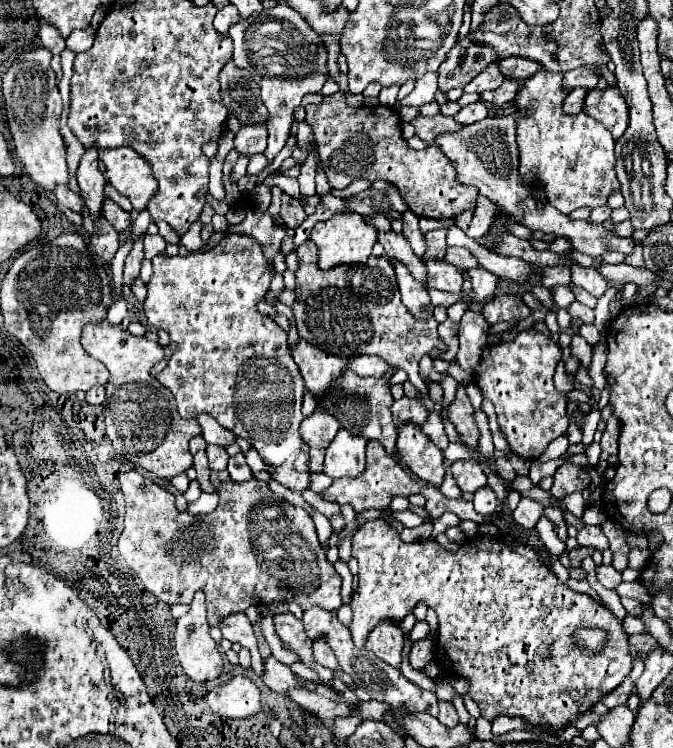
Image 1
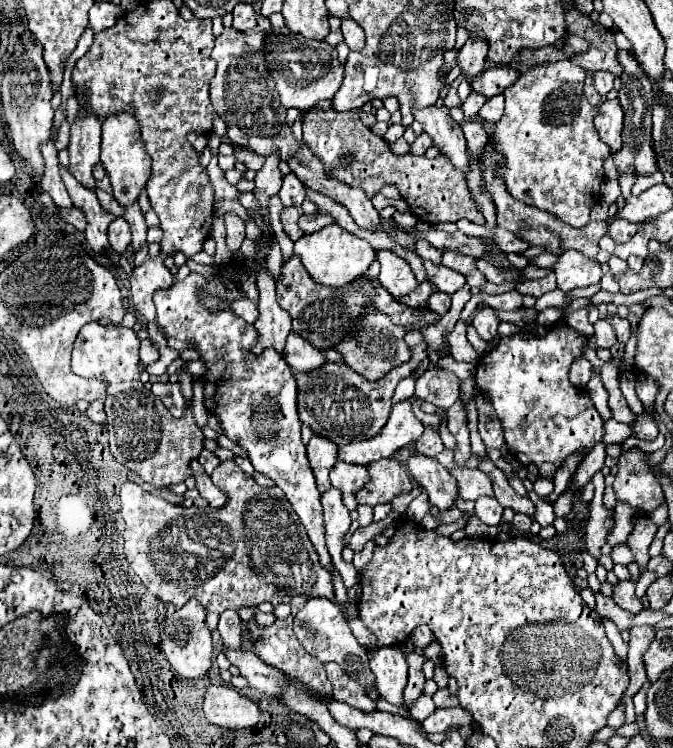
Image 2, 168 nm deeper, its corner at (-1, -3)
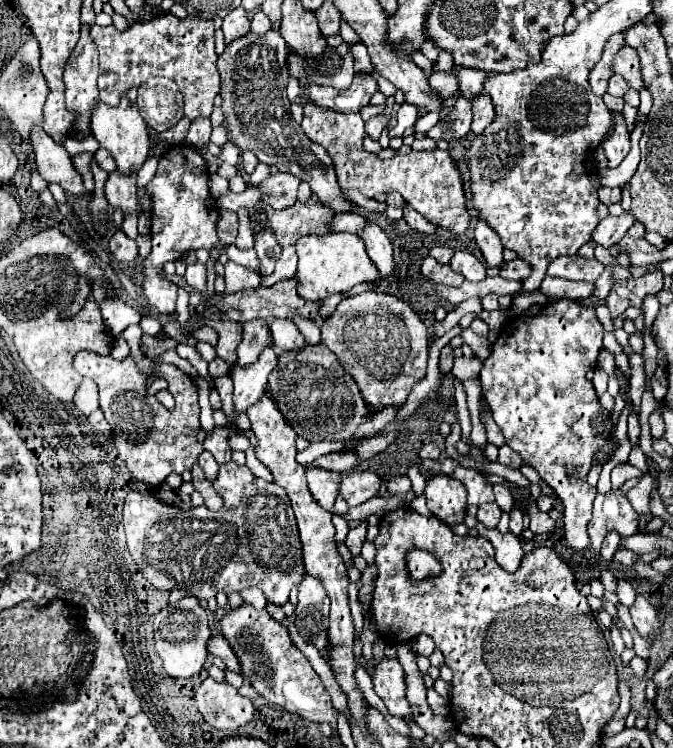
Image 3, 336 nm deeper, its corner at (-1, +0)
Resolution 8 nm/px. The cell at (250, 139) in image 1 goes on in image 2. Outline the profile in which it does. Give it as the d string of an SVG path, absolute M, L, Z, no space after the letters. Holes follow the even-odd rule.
M236 148L234 156L236 156L236 160L244 162L246 168L250 168L250 170L260 170L262 164L264 164L264 158L260 154L248 150L248 148Z

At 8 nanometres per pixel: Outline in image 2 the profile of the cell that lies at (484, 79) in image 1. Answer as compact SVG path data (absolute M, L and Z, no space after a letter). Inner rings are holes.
M472 92L468 98L466 98L466 102L462 104L462 110L464 110L464 118L474 118L478 112L480 112L480 108L484 106L484 102L486 102L488 98L484 96L484 94L478 94L478 92Z

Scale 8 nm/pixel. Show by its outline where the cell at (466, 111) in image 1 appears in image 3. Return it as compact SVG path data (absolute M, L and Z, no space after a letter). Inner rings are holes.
M478 221L476 229L474 229L474 241L480 247L488 267L502 265L504 259L502 259L500 237L496 237L496 233L492 233L492 229L488 229L488 225L484 225L484 221Z

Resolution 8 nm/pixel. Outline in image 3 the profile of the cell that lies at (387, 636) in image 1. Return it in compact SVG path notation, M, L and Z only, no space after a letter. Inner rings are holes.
M384 659L374 671L374 691L384 701L390 715L412 721L412 709L406 699L404 669L398 659Z

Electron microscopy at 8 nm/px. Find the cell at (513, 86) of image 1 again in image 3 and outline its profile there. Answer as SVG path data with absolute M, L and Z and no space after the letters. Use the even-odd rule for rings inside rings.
M482 93L478 97L472 99L472 133L480 135L494 117L494 109L492 109L492 101L488 101L488 95Z

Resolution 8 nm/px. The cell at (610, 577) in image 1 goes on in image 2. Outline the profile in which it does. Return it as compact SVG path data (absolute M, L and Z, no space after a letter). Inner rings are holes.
M620 580L620 582L616 582L612 598L624 610L630 610L630 612L640 612L642 610L640 598L634 596L634 582L632 580Z

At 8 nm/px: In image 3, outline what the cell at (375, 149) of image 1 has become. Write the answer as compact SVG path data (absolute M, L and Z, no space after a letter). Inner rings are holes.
M304 105L302 129L306 137L322 145L332 157L340 189L358 189L370 199L386 191L398 191L404 201L412 205L432 225L442 227L454 235L460 235L468 229L470 213L466 209L462 181L448 151L410 151L408 155L396 155L396 159L380 161L374 153L368 153L362 147L366 129L360 113L344 115L330 109L316 109L314 105Z

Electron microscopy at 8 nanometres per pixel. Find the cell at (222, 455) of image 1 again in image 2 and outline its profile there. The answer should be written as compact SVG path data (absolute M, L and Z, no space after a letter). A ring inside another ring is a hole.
M202 450L202 454L198 456L198 460L200 460L200 464L204 466L206 474L212 474L212 472L214 472L214 468L220 464L218 456L216 456L214 452L210 452L210 450Z

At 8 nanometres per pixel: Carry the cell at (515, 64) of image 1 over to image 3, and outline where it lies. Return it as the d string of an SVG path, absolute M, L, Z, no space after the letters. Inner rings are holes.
M460 69L458 71L458 91L460 91L460 95L466 97L466 99L480 95L482 85L484 85L484 77L488 77L488 73L480 73L476 69Z

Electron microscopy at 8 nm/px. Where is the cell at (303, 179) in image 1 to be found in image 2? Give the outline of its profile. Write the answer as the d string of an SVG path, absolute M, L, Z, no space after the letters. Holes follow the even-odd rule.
M286 174L284 176L284 184L278 192L280 200L284 206L294 206L294 208L300 208L302 202L306 200L306 192L304 192L304 184L300 184L300 178L296 174Z

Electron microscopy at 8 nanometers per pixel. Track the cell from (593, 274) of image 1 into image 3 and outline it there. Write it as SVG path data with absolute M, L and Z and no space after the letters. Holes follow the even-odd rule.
M580 255L558 257L548 267L550 277L562 277L570 281L590 281L590 283L594 283L602 271L604 271L602 263L598 263L596 259L584 259Z

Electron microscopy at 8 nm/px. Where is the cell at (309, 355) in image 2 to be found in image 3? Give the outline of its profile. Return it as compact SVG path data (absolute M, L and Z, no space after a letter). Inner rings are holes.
M274 319L270 323L270 333L272 333L274 345L280 351L302 349L306 345L304 335L298 331L298 327L292 323L292 319Z

